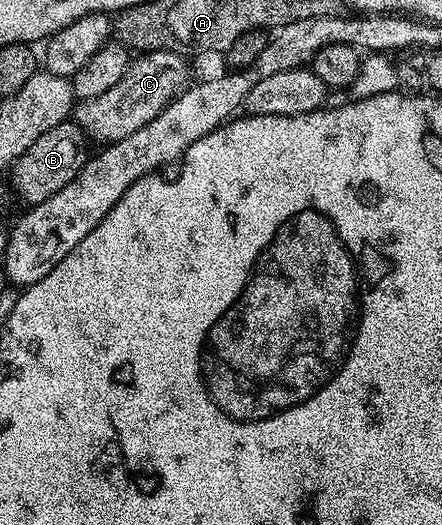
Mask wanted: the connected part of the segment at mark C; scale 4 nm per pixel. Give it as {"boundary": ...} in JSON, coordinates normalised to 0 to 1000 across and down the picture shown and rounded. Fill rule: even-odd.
{"boundary":[[[328,99],[292,120],[267,164],[249,164],[240,179],[179,192],[167,206],[167,232],[190,250],[201,269],[229,267],[229,276],[258,274],[319,248],[362,213],[371,211],[414,175],[425,152],[425,120],[400,99]]]}

